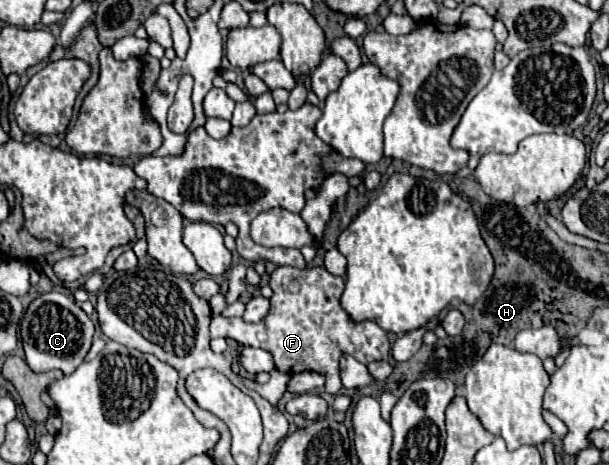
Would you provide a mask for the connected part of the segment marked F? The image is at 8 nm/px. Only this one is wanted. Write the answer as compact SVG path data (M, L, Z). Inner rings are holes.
M278 267L270 277L274 291L270 313L260 323L244 323L240 317L212 317L210 337L230 337L242 345L260 347L272 353L276 369L284 373L316 371L326 375L325 391L336 395L340 387L338 361L344 353L368 365L378 359L388 359L390 343L386 331L374 321L352 321L340 305L344 279L328 273L324 267Z

